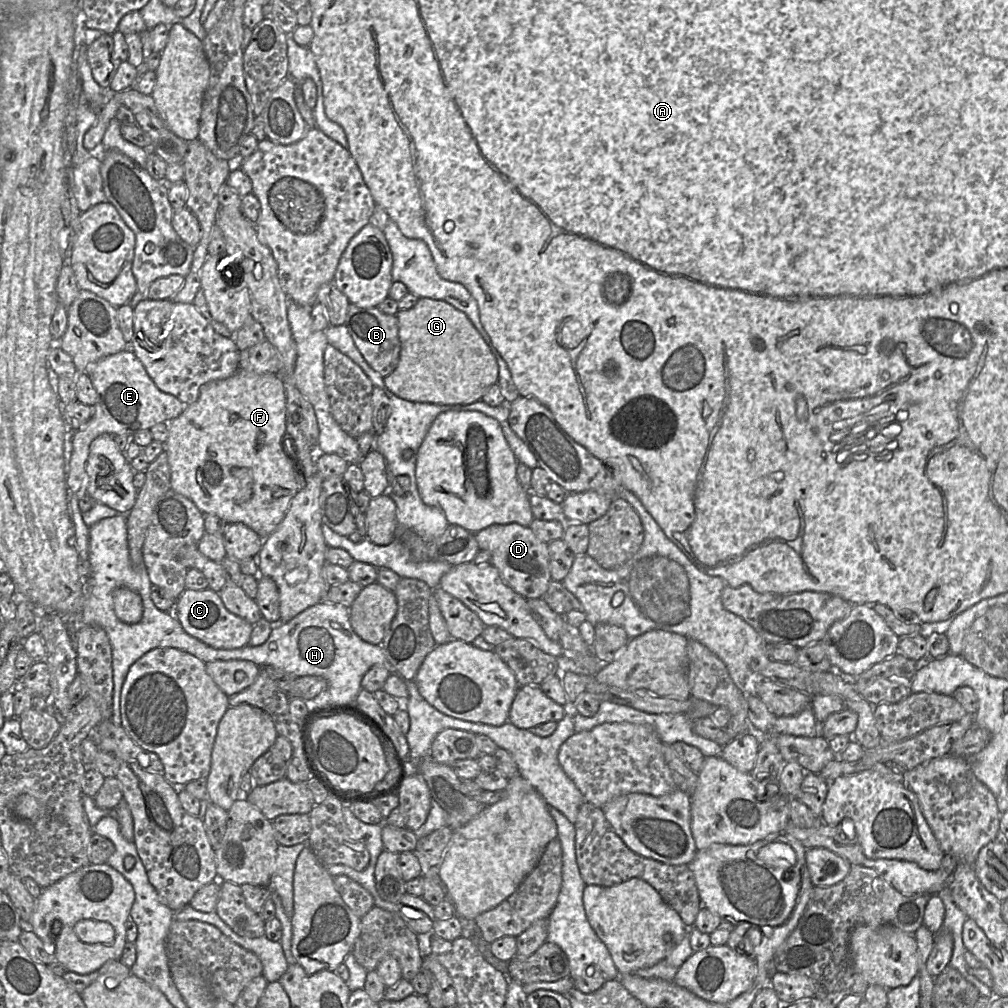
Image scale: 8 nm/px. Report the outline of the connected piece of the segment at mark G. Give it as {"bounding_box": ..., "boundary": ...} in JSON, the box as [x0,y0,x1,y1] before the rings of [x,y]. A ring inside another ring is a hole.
{"bounding_box":[383,298,498,405],"boundary":[[[419,298],[415,306],[396,313],[400,341],[399,362],[395,370],[383,378],[394,395],[412,402],[440,405],[467,405],[480,401],[498,381],[498,364],[488,345],[467,315],[442,300]]]}

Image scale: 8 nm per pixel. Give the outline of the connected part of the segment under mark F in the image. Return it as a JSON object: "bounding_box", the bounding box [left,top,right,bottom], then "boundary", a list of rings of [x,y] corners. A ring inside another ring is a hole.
{"bounding_box":[164,369,305,538],"boundary":[[[239,369],[226,379],[205,384],[201,388],[199,397],[192,404],[183,407],[183,412],[176,418],[164,423],[167,423],[168,429],[168,438],[164,443],[164,449],[168,456],[171,489],[192,500],[204,514],[214,514],[228,524],[243,523],[262,538],[269,536],[285,517],[292,498],[305,485],[303,475],[285,453],[282,444],[286,430],[286,380],[281,374],[256,374]]]}

